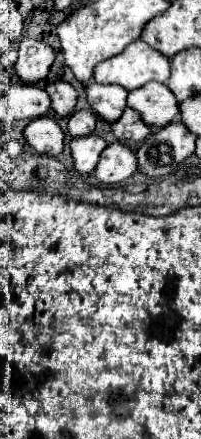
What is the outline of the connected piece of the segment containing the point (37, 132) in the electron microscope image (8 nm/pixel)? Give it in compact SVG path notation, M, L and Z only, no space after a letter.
M39 117L31 121L23 131L27 143L39 153L39 155L59 155L63 151L63 129L57 125L51 117Z

